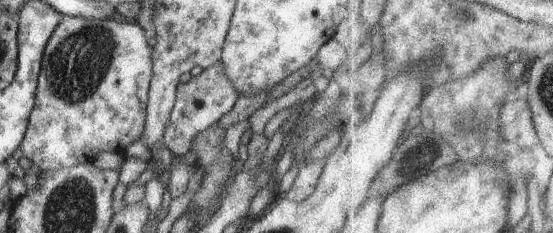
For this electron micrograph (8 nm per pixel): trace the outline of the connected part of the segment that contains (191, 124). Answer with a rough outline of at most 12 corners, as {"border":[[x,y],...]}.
{"border":[[221,61],[177,87],[162,136],[183,158],[234,108]]}

